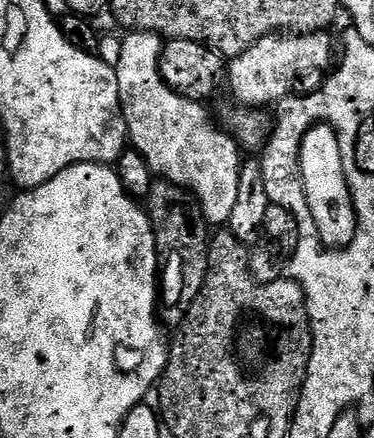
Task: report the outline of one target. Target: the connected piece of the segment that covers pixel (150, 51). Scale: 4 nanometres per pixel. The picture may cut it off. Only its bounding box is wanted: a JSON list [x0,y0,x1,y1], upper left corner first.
[115,29,242,225]

